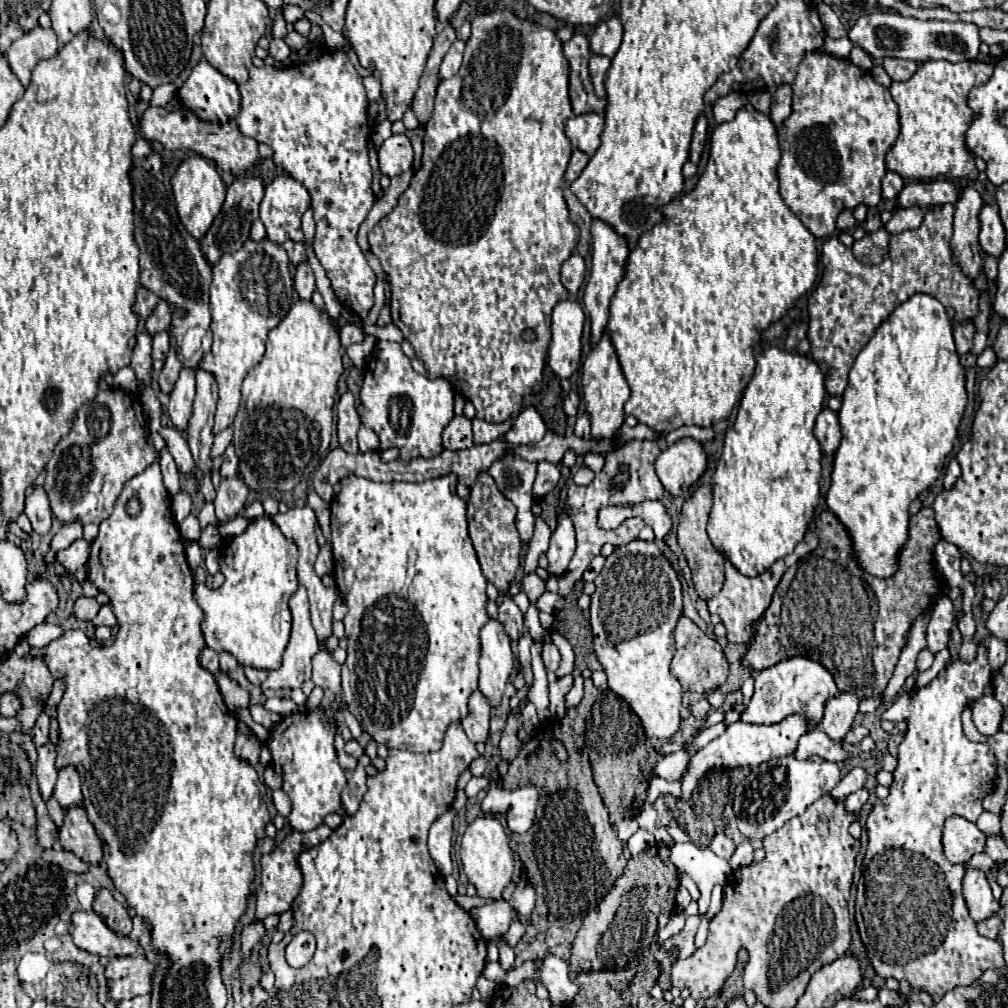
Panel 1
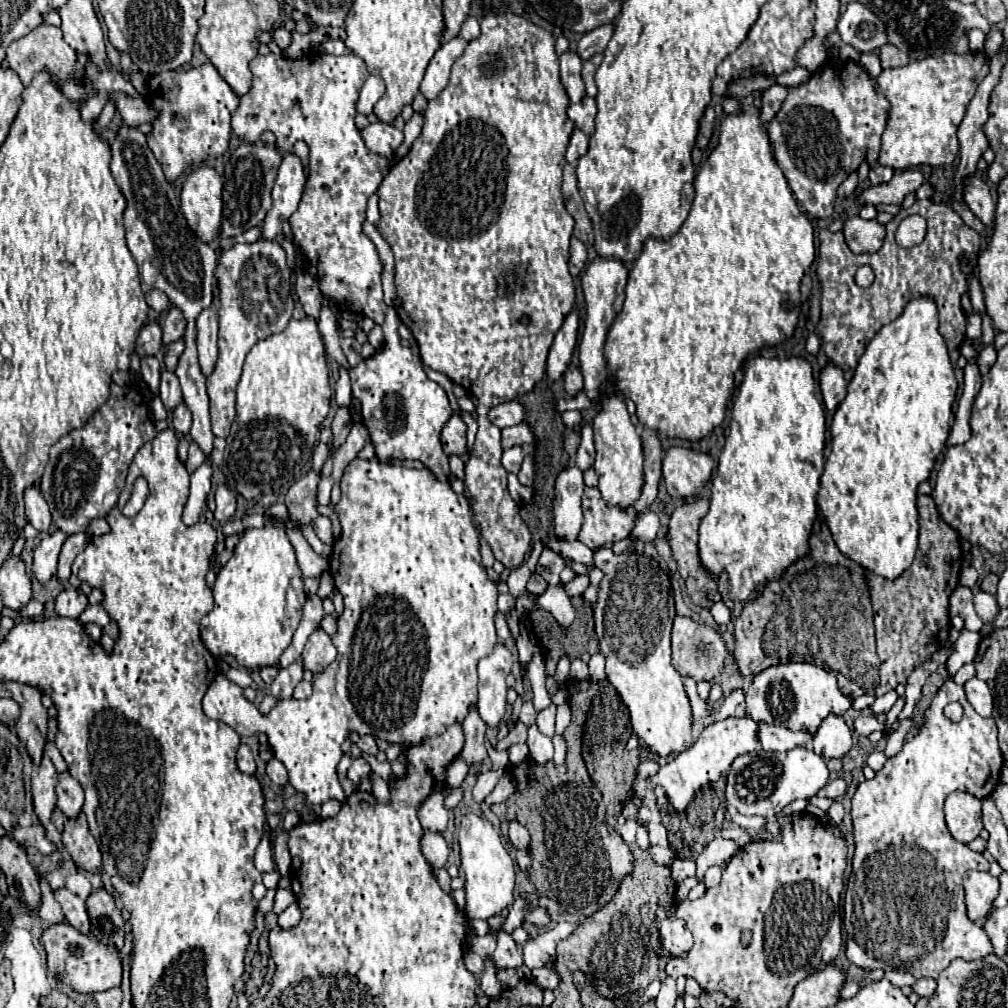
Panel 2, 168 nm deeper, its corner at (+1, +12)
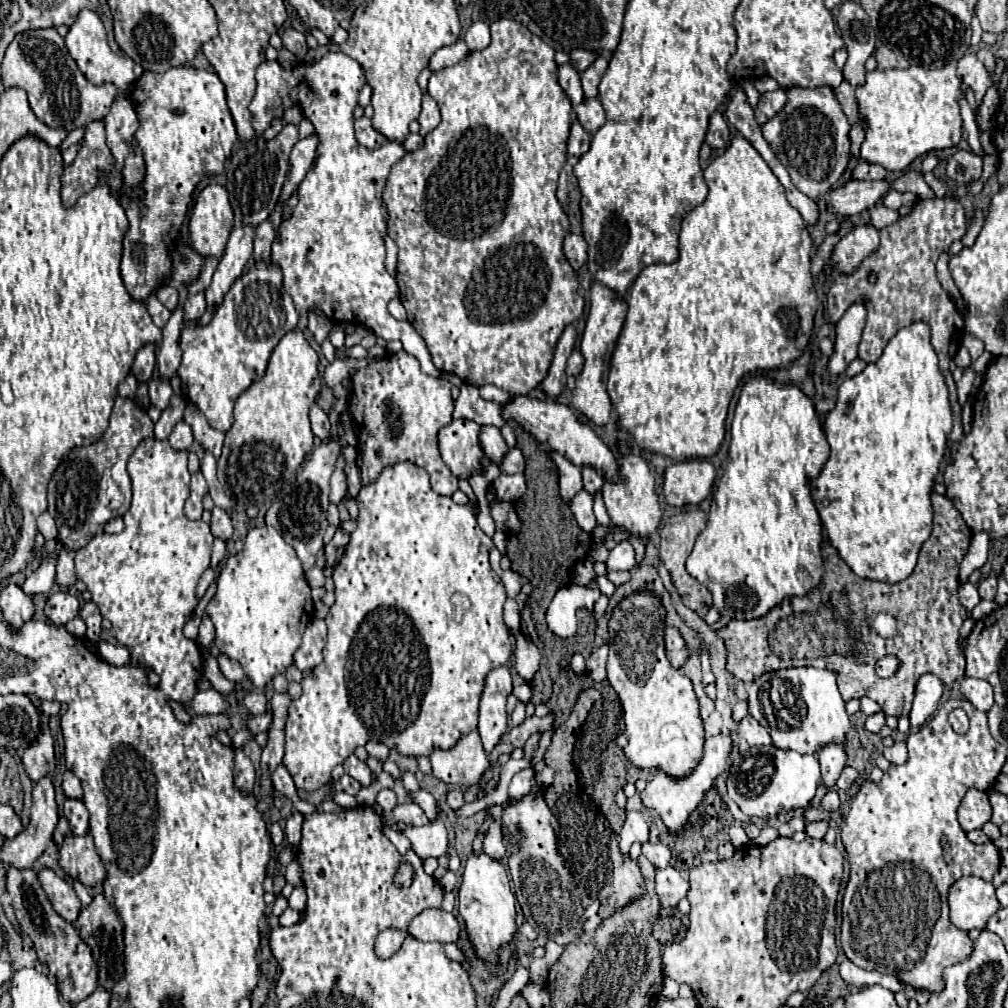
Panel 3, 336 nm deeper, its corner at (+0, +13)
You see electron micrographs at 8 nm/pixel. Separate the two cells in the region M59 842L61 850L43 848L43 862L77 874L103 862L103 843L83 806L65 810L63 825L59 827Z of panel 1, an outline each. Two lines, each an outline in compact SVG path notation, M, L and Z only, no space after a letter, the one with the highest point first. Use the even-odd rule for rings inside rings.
M83 806L65 810L63 825L59 827L59 842L61 850L71 851L88 866L103 862L103 843Z
M43 848L42 859L43 862L54 864L63 870L77 874L84 873L89 868L88 863L76 857L71 851L55 851L53 848Z

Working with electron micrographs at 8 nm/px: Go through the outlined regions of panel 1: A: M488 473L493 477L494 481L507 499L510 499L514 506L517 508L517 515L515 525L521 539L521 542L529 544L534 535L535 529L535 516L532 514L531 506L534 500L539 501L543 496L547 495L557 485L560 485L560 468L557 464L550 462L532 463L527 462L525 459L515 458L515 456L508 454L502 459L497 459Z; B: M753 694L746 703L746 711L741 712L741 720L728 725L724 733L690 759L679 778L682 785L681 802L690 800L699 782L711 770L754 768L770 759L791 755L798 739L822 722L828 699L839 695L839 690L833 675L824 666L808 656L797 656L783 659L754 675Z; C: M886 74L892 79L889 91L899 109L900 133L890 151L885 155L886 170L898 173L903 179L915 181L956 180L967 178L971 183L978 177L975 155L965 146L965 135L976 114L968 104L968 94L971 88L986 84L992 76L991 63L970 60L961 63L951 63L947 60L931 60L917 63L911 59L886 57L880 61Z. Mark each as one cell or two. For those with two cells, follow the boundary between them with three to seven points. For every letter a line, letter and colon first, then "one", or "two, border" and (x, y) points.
A: two, border (536, 464), (536, 472), (531, 487), (531, 494), (535, 499)
B: two, border (741, 720), (758, 724), (773, 724), (790, 714), (799, 714), (812, 728)
C: two, border (918, 63), (916, 69), (908, 78), (892, 82)

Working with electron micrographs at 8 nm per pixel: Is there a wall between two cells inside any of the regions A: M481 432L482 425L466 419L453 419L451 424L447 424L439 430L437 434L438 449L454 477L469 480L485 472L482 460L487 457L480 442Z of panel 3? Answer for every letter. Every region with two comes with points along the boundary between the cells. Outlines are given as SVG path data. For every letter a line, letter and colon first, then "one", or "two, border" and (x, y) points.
A: one

